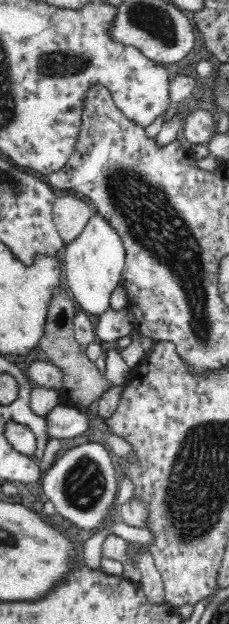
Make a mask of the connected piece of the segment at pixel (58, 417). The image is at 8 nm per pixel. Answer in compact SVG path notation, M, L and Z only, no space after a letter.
M75 405L57 406L47 418L51 438L73 439L89 429L89 415Z

